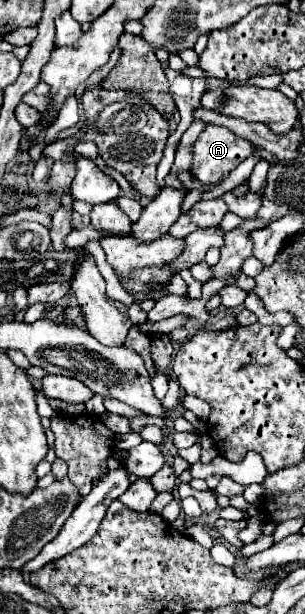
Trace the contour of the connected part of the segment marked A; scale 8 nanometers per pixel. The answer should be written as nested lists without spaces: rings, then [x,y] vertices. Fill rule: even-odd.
[[[208,124],[192,146],[192,176],[200,182],[222,180],[252,154],[252,144],[230,130]]]

